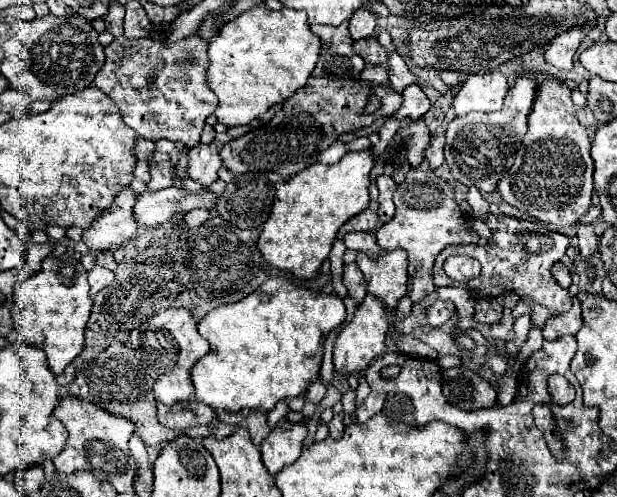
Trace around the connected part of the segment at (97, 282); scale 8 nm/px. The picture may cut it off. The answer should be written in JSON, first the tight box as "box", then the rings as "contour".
{"box":[89,265,113,297],"contour":[[[95,265],[93,267],[93,271],[89,271],[89,285],[91,285],[91,295],[95,297],[101,289],[105,289],[105,287],[109,287],[111,285],[111,281],[113,281],[113,271],[109,271],[109,269],[105,269],[105,267],[99,267],[99,265]]]}

